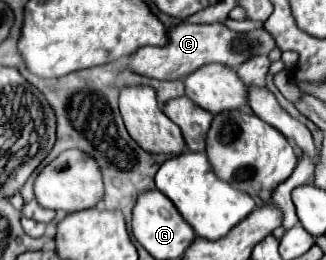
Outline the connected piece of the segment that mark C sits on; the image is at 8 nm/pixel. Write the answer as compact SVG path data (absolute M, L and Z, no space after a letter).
M176 24L168 28L168 44L166 46L142 46L132 56L126 58L126 66L146 78L156 78L156 80L178 80L182 76L192 74L196 68L204 64L224 64L230 68L236 68L238 64L246 62L252 54L268 54L274 48L272 36L262 28L262 30L252 30L246 34L238 34L228 30L222 24Z

